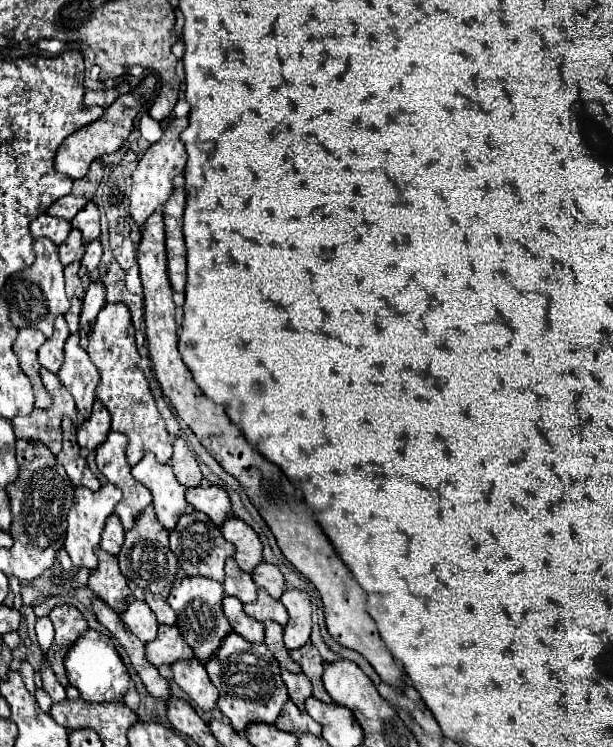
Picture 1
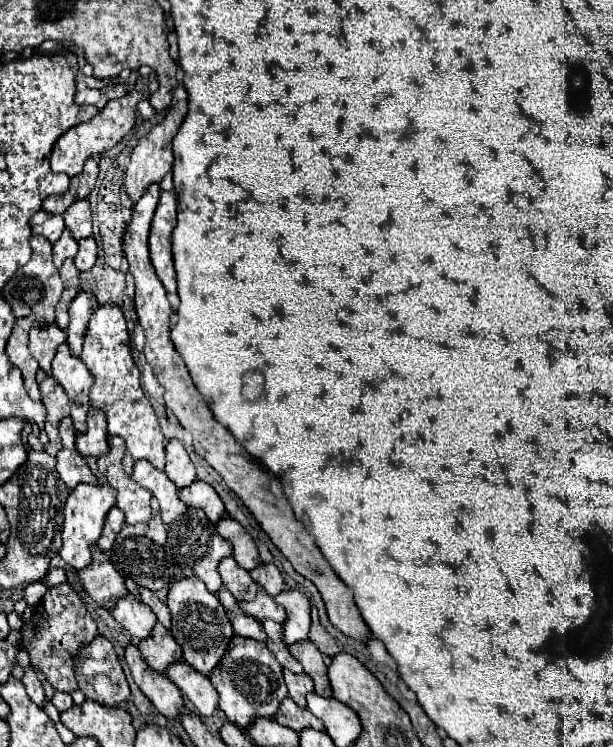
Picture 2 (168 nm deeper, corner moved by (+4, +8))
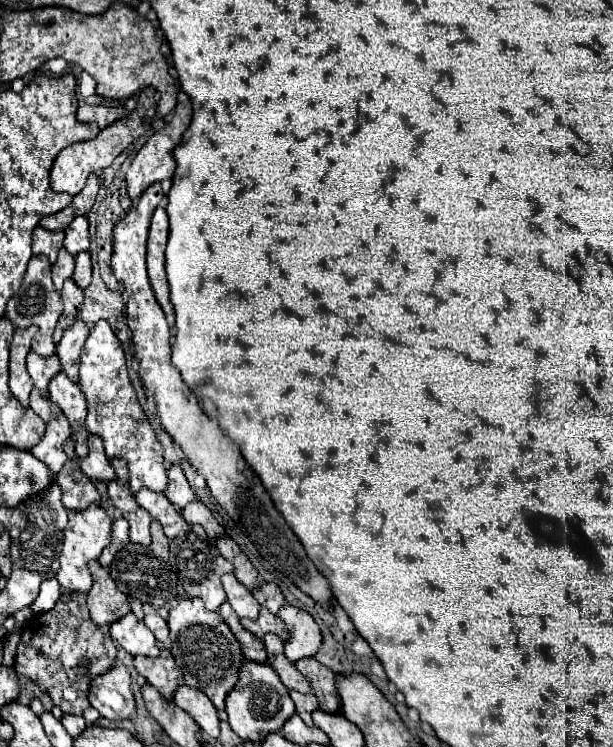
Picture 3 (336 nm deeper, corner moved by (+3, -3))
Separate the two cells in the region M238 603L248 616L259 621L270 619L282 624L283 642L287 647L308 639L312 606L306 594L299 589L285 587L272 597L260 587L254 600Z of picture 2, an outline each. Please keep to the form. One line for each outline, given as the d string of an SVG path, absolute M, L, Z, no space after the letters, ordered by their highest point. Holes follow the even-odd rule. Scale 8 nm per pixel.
M259 588L256 598L250 601L241 601L239 608L248 616L251 616L259 621L270 619L278 624L283 624L286 620L286 612L283 606L276 604L274 597L269 596L263 588Z
M285 589L274 596L276 604L283 606L286 620L282 624L283 642L291 646L307 640L311 626L312 606L306 594L299 589Z

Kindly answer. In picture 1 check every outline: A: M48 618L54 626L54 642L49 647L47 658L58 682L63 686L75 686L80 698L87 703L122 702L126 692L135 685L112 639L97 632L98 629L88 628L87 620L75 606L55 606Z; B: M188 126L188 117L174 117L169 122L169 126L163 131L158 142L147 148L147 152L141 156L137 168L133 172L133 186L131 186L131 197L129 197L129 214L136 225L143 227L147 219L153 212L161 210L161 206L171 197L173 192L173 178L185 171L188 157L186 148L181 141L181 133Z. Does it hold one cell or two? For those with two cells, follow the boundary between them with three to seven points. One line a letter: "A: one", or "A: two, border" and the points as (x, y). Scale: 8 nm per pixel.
A: two, border (88, 628), (68, 648), (64, 656), (63, 667), (69, 684)
B: one

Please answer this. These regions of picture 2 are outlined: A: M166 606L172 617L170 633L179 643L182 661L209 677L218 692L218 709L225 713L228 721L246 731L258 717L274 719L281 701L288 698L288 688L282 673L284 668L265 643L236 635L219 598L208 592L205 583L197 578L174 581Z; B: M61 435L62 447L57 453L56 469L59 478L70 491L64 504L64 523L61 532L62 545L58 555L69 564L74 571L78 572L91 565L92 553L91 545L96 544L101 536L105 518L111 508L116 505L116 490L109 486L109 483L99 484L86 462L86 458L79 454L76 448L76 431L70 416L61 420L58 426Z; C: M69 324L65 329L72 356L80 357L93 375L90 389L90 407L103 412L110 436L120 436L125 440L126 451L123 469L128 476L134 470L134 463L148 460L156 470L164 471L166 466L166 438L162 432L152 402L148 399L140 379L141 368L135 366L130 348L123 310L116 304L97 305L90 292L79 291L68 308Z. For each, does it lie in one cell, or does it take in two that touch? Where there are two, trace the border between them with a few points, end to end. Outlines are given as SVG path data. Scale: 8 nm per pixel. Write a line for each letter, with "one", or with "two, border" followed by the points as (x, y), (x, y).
A: two, border (235, 634), (222, 656), (209, 677)
B: two, border (97, 484), (81, 482), (70, 491)
C: two, border (97, 305), (90, 313), (81, 344), (80, 356)

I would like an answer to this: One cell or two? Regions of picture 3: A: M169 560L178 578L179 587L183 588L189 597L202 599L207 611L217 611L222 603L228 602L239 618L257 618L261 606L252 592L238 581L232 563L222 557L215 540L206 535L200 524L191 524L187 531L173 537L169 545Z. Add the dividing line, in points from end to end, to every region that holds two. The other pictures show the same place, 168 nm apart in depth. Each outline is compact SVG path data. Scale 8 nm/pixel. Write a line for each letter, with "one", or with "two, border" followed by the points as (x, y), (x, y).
A: two, border (233, 572), (227, 572), (220, 578), (226, 601)

